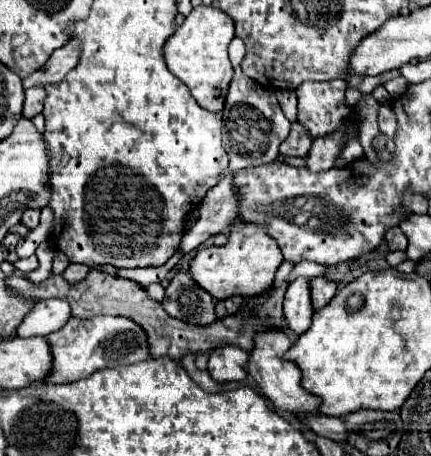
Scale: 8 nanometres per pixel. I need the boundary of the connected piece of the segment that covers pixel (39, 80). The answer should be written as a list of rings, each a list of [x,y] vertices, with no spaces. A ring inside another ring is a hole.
[[[71,39],[65,47],[57,49],[51,55],[51,59],[37,73],[23,79],[25,89],[29,89],[33,85],[47,85],[47,83],[61,81],[79,63],[79,55],[81,55],[81,43]]]

